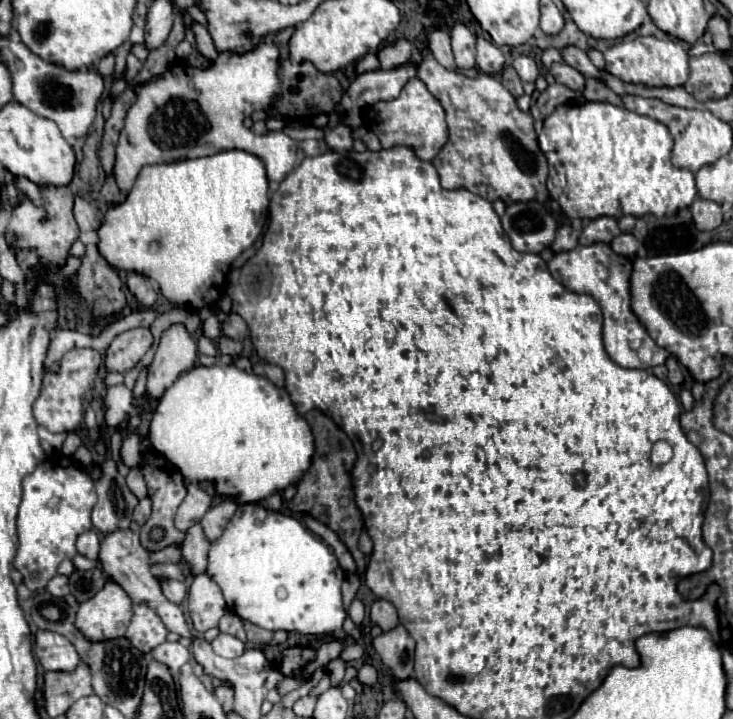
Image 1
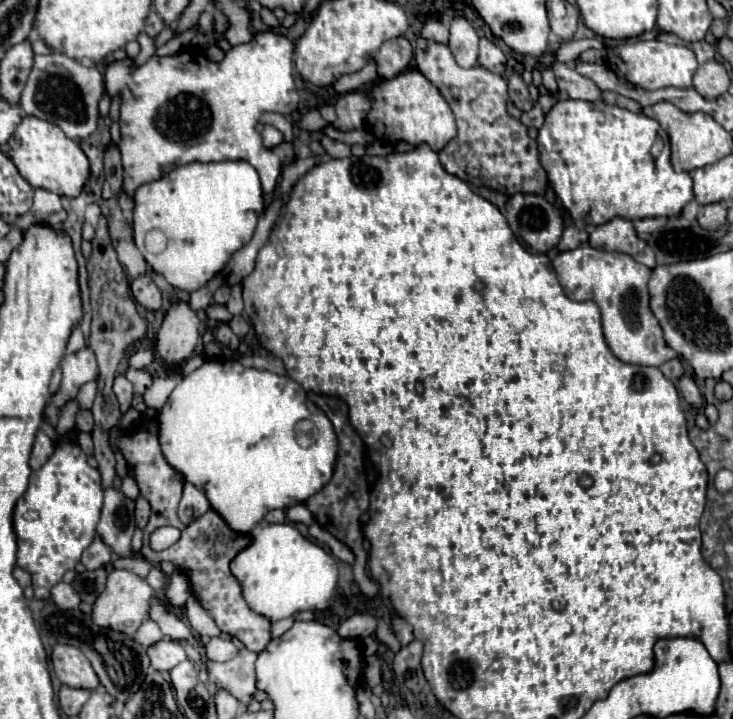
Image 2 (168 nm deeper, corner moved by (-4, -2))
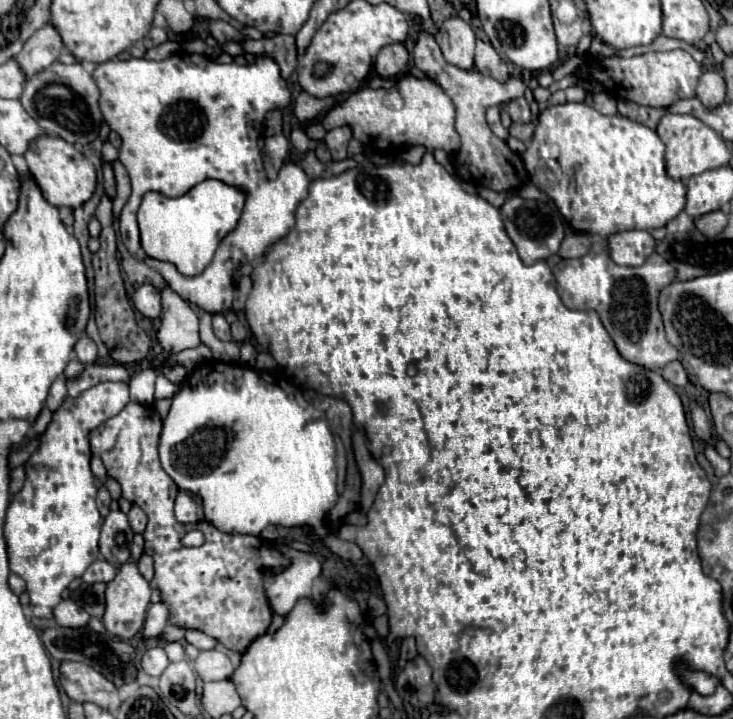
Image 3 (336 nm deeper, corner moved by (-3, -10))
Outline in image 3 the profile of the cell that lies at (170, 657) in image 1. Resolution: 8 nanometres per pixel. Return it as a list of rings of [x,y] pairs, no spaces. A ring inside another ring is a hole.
[[[156,646],[156,648],[150,648],[144,652],[140,664],[142,664],[142,670],[148,672],[150,676],[160,676],[160,672],[170,664],[170,660],[164,654],[164,650],[160,646]]]

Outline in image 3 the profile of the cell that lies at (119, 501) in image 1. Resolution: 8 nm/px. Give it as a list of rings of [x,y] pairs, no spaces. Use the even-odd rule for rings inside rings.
[[[120,510],[110,512],[102,524],[102,534],[100,534],[102,556],[114,566],[122,566],[124,562],[130,560],[132,536],[134,532],[128,524],[126,514]]]

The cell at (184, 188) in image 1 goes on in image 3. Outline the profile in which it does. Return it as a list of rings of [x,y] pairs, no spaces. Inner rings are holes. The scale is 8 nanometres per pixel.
[[[204,180],[180,198],[166,198],[158,192],[148,192],[138,210],[142,248],[156,260],[176,264],[184,276],[196,276],[212,262],[220,240],[236,226],[242,208],[244,192],[218,180]]]

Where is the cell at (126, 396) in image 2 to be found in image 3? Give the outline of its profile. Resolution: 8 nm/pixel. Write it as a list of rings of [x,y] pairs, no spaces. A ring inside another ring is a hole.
[[[100,382],[80,396],[66,396],[58,410],[52,412],[52,422],[40,434],[40,446],[26,460],[26,480],[22,490],[10,500],[6,520],[4,520],[4,540],[8,546],[10,570],[26,580],[26,590],[30,594],[30,608],[38,618],[52,618],[54,608],[62,600],[64,588],[100,556],[98,536],[102,528],[102,516],[96,508],[96,486],[90,472],[90,432],[98,428],[104,420],[116,416],[124,404],[128,404],[128,386],[120,382]]]

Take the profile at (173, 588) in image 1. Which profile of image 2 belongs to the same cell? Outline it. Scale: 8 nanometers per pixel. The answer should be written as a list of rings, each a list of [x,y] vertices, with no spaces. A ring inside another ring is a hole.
[[[153,566],[153,570],[147,576],[147,584],[155,590],[155,592],[163,592],[167,588],[167,576],[161,572],[159,566]]]

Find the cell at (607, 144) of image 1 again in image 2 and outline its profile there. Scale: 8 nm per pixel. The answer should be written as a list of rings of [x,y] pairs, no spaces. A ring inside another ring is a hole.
[[[559,100],[538,130],[537,144],[541,164],[549,176],[549,186],[577,222],[603,224],[615,216],[625,220],[679,216],[683,206],[693,200],[691,174],[673,170],[669,136],[657,120],[647,118],[645,114],[633,114],[625,108],[609,106],[603,100]]]

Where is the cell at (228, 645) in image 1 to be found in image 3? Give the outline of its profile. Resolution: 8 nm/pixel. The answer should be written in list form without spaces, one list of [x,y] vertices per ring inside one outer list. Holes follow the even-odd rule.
[[[206,650],[200,652],[200,656],[194,660],[194,670],[204,682],[214,682],[214,680],[228,680],[234,672],[234,666],[226,654],[218,650]]]

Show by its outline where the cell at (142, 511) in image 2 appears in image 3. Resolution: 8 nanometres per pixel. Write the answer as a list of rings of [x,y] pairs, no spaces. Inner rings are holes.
[[[132,506],[132,510],[128,512],[128,520],[130,520],[130,526],[132,526],[132,530],[134,532],[144,532],[144,528],[146,528],[146,514],[144,514],[144,510],[140,508],[140,506]]]

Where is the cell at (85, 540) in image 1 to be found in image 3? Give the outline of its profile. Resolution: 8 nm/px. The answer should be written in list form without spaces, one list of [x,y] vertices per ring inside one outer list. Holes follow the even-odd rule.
[[[96,560],[88,566],[88,572],[84,572],[82,580],[94,584],[94,582],[110,582],[114,580],[114,576],[116,576],[116,566],[108,564],[106,560]]]

